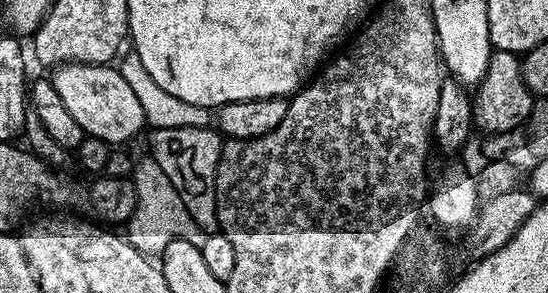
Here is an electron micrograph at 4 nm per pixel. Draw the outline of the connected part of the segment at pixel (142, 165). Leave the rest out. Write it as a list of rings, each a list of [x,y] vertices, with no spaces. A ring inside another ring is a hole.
[[[146,157],[136,162],[132,176],[133,186],[136,188],[136,209],[127,222],[127,239],[141,253],[153,257],[160,255],[168,243],[177,238],[187,239],[189,243],[201,247],[205,242],[206,232],[199,228],[190,217],[190,213],[183,206],[179,193],[175,191],[174,184],[164,174],[159,163],[152,157]]]

